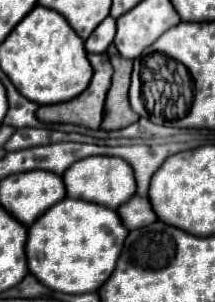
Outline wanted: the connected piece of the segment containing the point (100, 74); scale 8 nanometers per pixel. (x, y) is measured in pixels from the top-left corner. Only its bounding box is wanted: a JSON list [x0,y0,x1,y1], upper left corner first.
[38,54,112,130]

